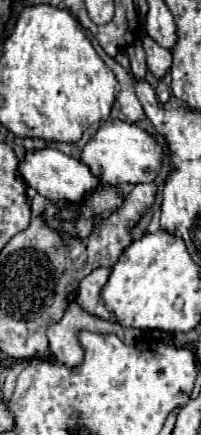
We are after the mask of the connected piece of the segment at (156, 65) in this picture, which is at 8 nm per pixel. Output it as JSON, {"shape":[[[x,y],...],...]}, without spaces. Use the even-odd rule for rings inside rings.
{"shape":[[[145,37],[143,39],[143,49],[145,49],[145,55],[147,55],[147,67],[149,71],[161,79],[165,73],[169,73],[169,67],[171,67],[171,53],[163,47],[159,47],[153,39]]]}

